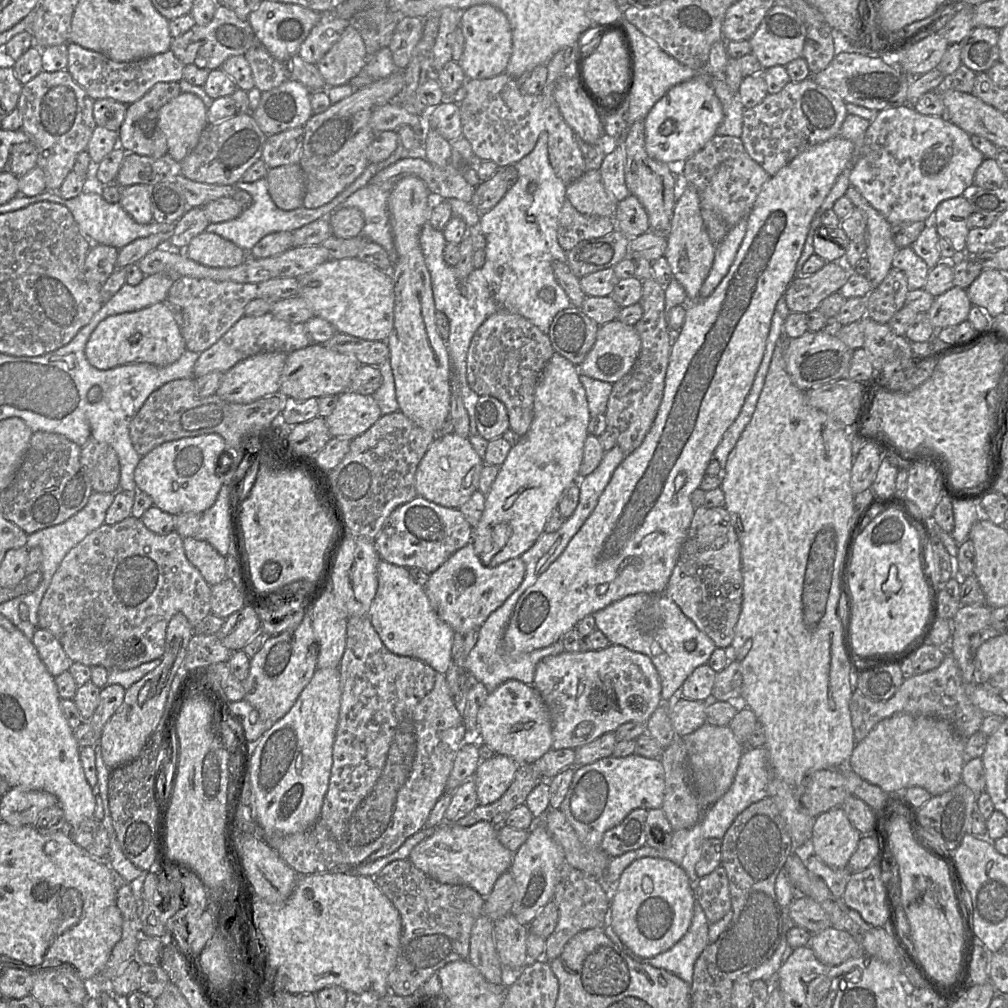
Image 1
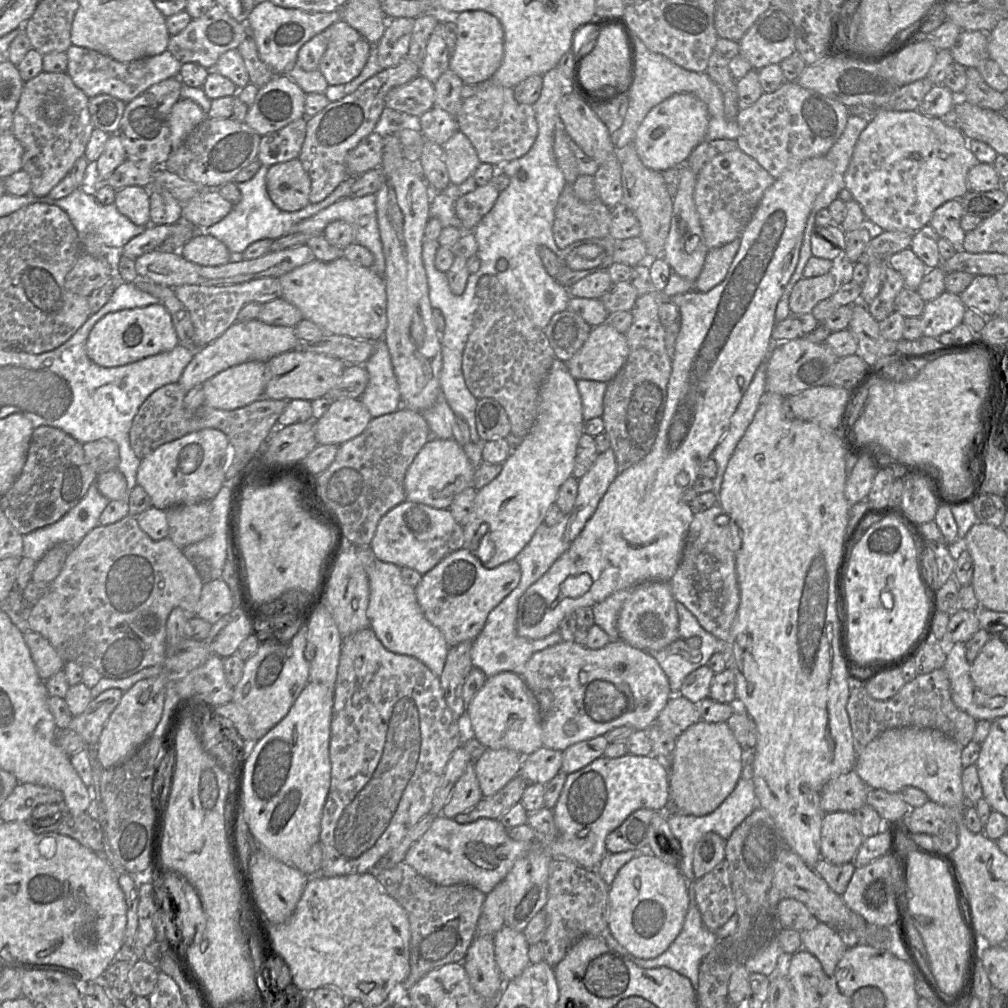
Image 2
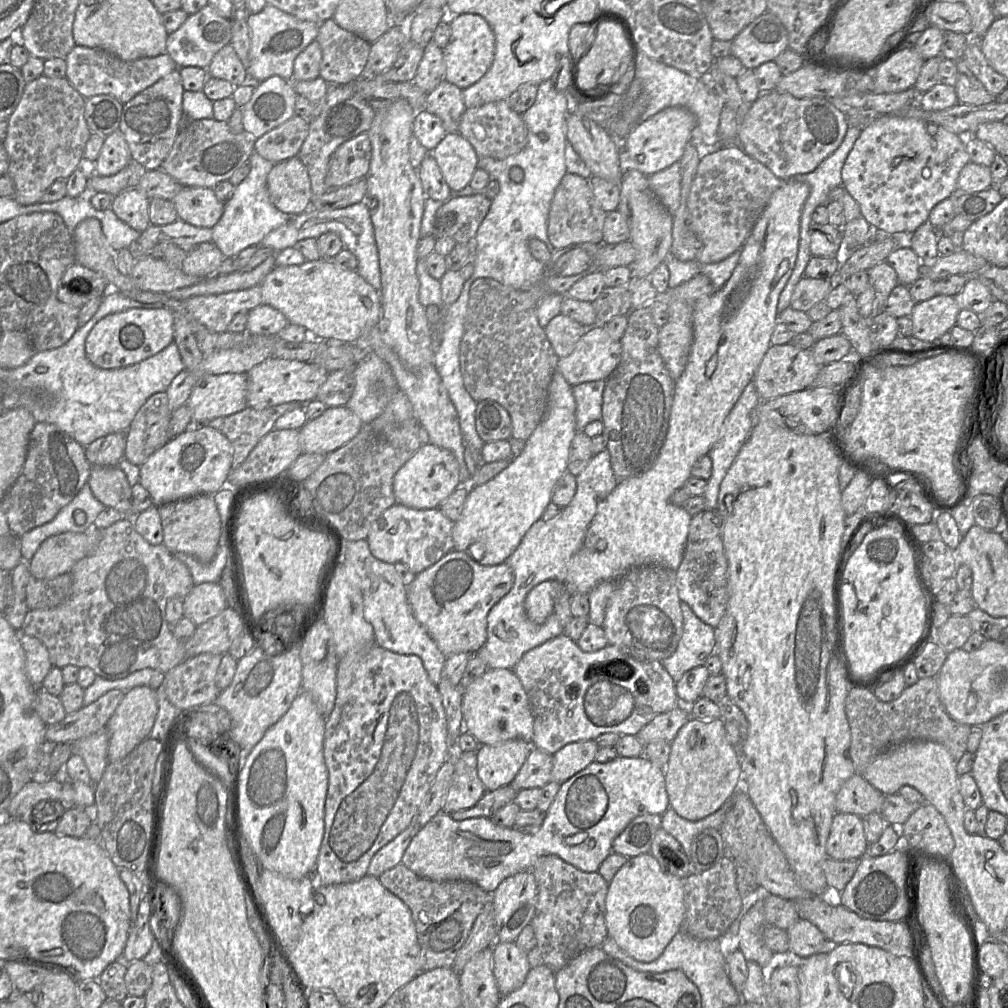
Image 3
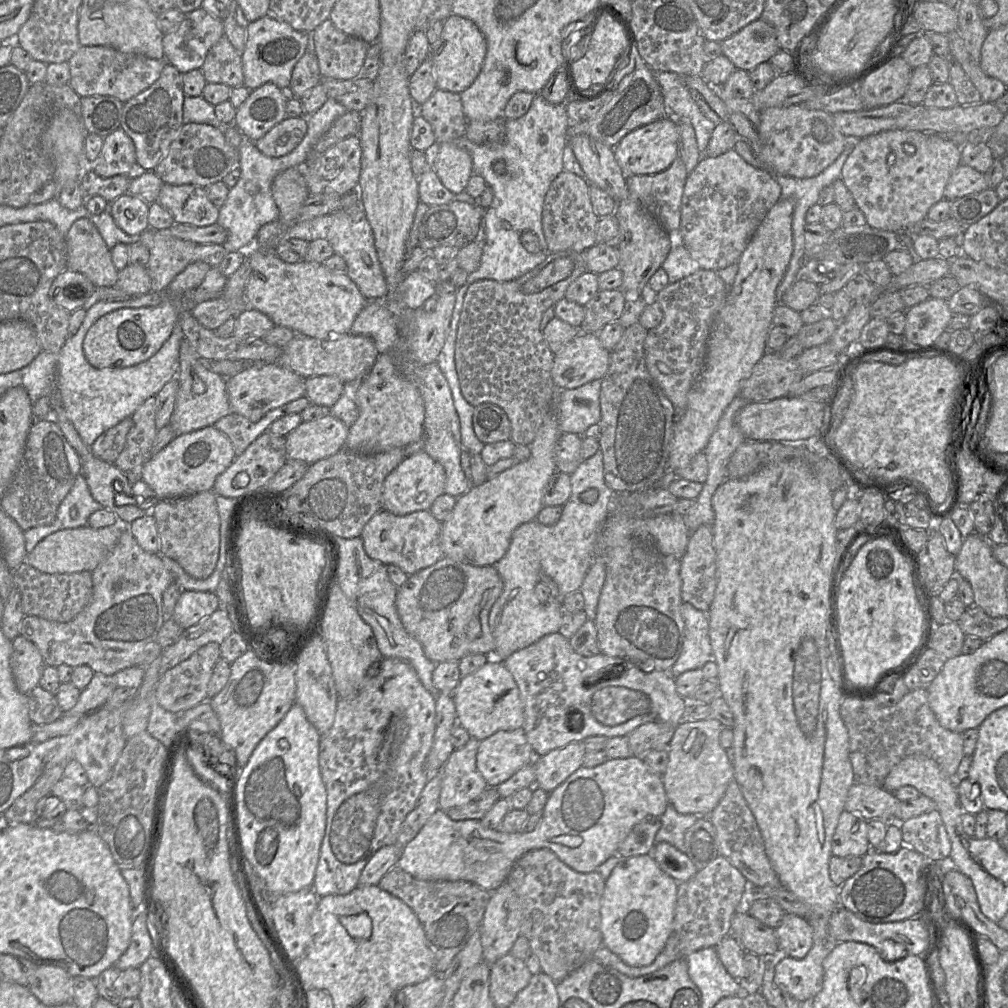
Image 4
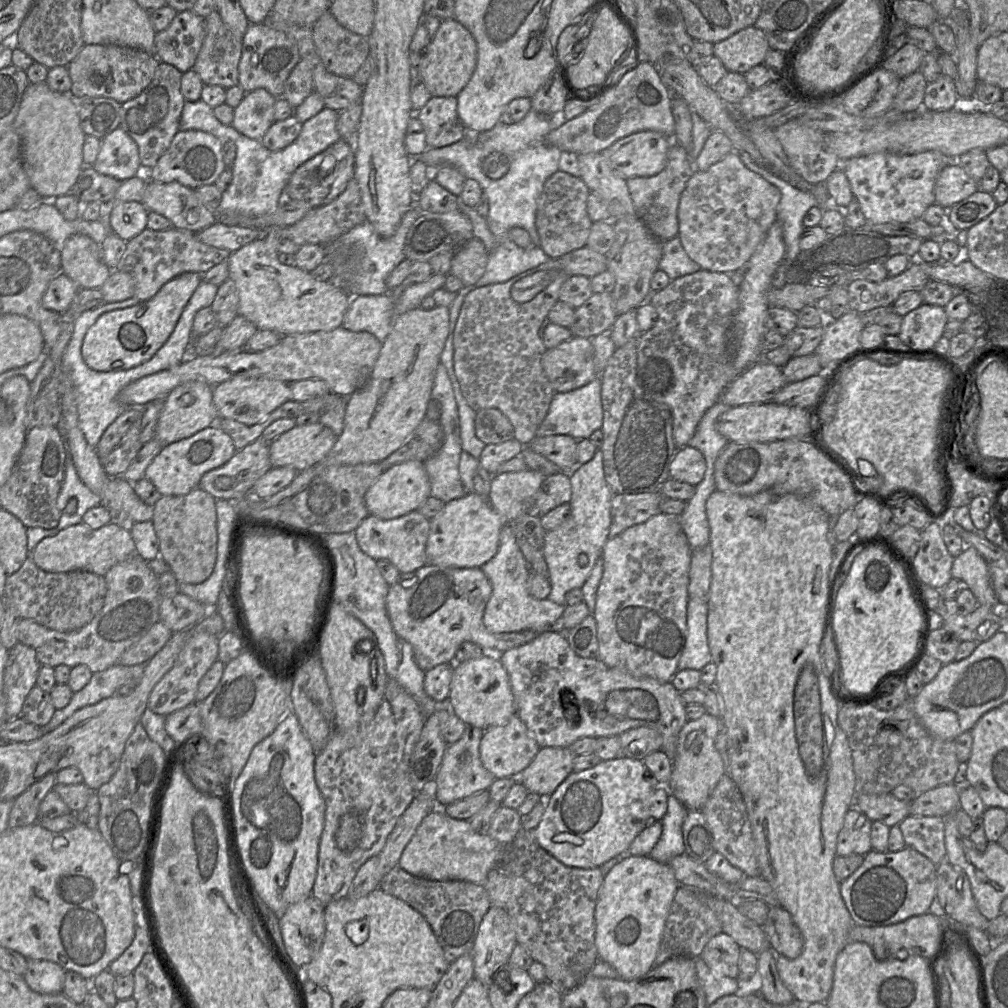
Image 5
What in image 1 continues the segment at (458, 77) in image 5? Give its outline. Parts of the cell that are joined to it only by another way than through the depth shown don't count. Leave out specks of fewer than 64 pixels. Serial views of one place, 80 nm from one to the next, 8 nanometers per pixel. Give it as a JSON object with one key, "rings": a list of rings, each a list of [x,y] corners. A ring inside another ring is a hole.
{"rings":[[[490,4],[471,6],[462,12],[459,25],[465,45],[458,63],[467,79],[487,79],[502,74],[512,53],[512,30],[506,15]]]}

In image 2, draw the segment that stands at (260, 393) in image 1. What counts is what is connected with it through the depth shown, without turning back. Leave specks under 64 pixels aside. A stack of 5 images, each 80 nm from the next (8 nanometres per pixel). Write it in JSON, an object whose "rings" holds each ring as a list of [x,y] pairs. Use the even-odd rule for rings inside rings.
{"rings":[[[249,361],[228,368],[202,383],[204,404],[235,410],[262,398],[266,385],[266,362]]]}

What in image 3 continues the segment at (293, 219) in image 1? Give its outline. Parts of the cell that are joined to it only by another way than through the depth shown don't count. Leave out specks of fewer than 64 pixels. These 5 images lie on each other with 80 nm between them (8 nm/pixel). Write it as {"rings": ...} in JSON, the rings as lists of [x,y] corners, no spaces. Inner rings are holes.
{"rings":[[[255,151],[247,163],[250,165],[248,176],[235,187],[232,198],[224,206],[221,218],[212,228],[212,242],[225,258],[232,257],[249,246],[260,246],[269,232],[295,217],[278,210],[269,198],[266,181],[275,163],[262,158]]]}

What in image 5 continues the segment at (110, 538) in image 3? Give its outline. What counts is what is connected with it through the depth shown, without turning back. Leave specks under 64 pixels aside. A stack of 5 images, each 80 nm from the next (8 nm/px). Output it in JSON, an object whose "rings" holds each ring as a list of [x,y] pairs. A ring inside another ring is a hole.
{"rings":[[[136,554],[111,567],[104,579],[107,586],[104,605],[88,624],[76,631],[61,632],[23,618],[17,628],[18,642],[33,648],[41,665],[53,668],[62,664],[73,668],[81,664],[95,673],[117,664],[122,653],[160,621],[159,577],[148,561]]]}

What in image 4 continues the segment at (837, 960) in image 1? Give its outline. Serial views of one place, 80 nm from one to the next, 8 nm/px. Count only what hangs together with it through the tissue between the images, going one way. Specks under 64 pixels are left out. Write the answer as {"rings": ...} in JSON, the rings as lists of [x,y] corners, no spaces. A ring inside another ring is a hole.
{"rings":[[[786,913],[775,932],[779,949],[791,958],[804,958],[813,945],[811,926],[804,918],[794,914]]]}

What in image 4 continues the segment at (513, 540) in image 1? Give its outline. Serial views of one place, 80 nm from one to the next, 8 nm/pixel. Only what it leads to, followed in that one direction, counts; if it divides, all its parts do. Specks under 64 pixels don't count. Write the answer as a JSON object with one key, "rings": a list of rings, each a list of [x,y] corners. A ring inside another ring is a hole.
{"rings":[[[555,409],[545,419],[543,425],[537,431],[534,440],[529,445],[531,455],[528,460],[519,462],[513,467],[501,472],[479,486],[471,486],[463,495],[457,497],[456,504],[451,514],[442,522],[440,544],[444,557],[474,566],[493,566],[509,549],[514,530],[536,519],[543,508],[544,489],[551,476],[556,472],[555,449],[561,435],[558,427]]]}

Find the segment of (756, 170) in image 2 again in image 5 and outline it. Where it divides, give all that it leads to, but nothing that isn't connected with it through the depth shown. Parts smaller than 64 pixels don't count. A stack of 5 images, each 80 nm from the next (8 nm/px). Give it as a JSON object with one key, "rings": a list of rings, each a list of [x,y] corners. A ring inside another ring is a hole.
{"rings":[[[731,151],[720,161],[711,165],[706,171],[695,171],[691,178],[688,180],[684,191],[681,194],[680,202],[678,206],[678,222],[679,230],[678,236],[681,239],[681,243],[688,254],[688,256],[698,263],[702,270],[707,270],[711,272],[721,272],[721,273],[732,273],[737,270],[742,270],[742,268],[747,264],[750,257],[759,247],[759,245],[764,240],[769,228],[777,220],[777,206],[780,203],[781,192],[780,190],[765,180],[759,174],[749,170],[741,161],[739,155],[735,151]]]}

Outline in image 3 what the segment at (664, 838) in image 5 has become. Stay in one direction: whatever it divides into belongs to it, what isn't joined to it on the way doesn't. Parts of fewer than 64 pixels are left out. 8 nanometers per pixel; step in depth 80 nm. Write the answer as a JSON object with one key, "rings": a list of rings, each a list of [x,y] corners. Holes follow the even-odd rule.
{"rings":[[[731,797],[716,812],[697,821],[684,819],[675,810],[669,808],[662,815],[661,828],[682,845],[685,854],[690,859],[692,843],[696,836],[707,828],[714,828],[719,831],[730,807]]]}

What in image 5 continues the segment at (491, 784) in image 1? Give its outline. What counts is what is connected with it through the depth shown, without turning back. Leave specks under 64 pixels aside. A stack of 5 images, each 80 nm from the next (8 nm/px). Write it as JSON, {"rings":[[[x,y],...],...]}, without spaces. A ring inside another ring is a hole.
{"rings":[[[517,714],[506,725],[485,730],[480,759],[495,779],[518,777],[541,748]]]}

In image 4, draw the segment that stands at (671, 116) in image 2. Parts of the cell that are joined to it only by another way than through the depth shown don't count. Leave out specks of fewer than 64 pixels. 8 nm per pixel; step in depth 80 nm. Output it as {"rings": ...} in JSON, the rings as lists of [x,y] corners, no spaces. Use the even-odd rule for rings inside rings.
{"rings":[[[666,116],[631,131],[613,149],[615,159],[627,178],[632,175],[657,174],[666,170],[679,156],[678,146],[677,118]]]}

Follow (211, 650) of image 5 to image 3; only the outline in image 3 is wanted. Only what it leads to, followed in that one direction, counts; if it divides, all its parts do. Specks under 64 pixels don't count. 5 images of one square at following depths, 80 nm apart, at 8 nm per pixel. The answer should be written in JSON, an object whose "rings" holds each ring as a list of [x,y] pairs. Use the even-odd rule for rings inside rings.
{"rings":[[[201,653],[165,673],[161,687],[170,703],[179,710],[177,714],[216,700],[221,692],[215,681],[221,658],[222,654]]]}

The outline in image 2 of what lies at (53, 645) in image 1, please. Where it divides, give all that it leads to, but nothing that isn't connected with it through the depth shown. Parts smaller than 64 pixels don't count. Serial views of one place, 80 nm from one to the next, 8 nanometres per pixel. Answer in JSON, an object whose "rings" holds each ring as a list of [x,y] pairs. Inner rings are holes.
{"rings":[[[27,631],[23,637],[43,681],[63,669],[65,662],[46,638],[33,631]]]}

